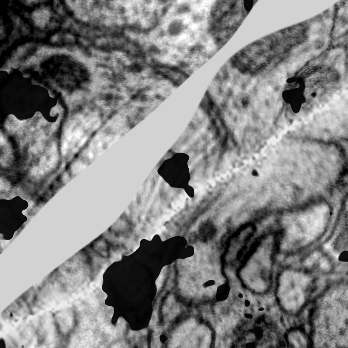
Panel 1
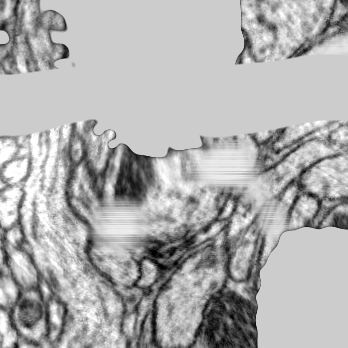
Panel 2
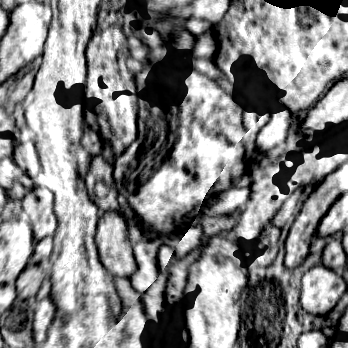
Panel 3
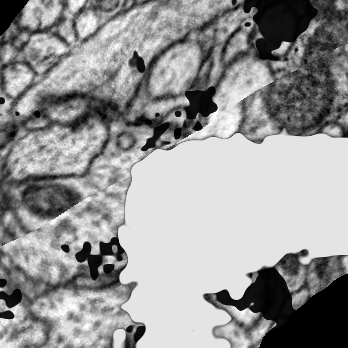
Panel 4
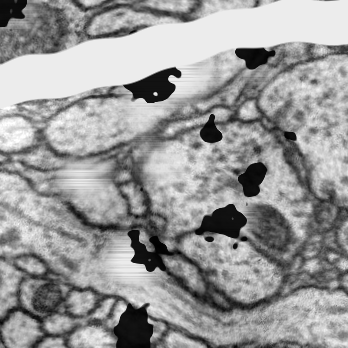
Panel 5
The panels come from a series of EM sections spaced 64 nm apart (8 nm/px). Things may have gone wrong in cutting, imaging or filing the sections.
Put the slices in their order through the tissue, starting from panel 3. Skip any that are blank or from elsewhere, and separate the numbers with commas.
3, 2, 5, 4, 1

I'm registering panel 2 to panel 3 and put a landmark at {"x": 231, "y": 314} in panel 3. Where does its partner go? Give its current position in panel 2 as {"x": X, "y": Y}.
{"x": 194, "y": 313}

